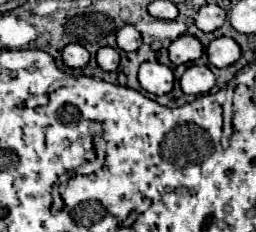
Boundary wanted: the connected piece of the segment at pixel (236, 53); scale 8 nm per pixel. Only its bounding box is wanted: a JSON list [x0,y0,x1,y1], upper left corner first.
[208,37,240,67]

